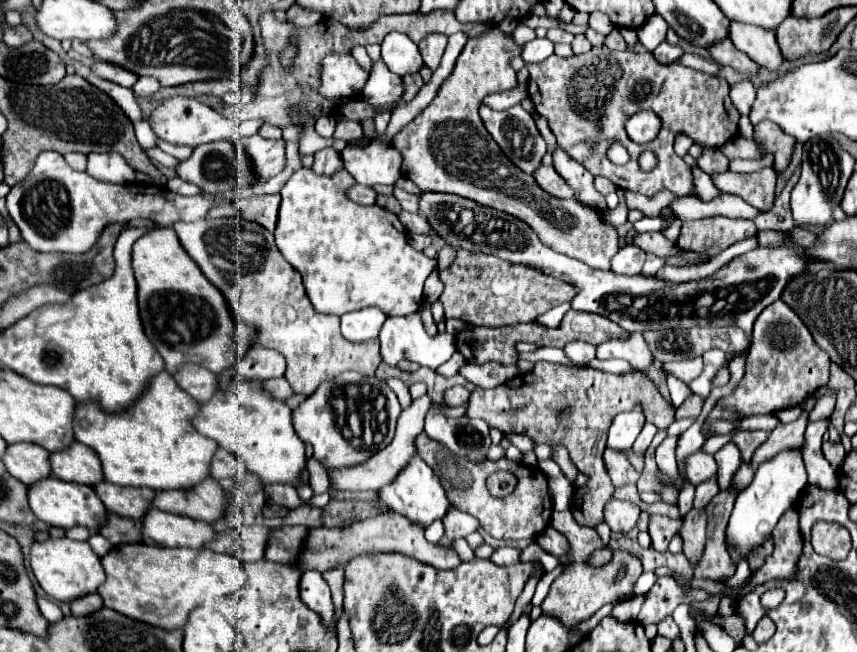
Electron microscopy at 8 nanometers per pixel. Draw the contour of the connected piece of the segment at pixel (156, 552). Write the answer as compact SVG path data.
M120 544L102 556L106 582L98 588L104 606L128 618L162 630L178 630L188 622L196 606L234 594L246 584L246 572L238 558L208 548L164 548L148 544Z

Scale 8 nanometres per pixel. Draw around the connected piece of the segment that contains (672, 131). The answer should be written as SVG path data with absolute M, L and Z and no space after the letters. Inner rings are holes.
M602 46L574 58L552 54L540 64L528 64L528 72L528 96L534 102L536 112L548 120L558 146L594 176L606 176L618 188L640 192L644 196L654 196L662 188L668 188L676 196L692 194L690 166L674 152L674 140L678 134L686 134L698 144L711 148L720 148L738 134L740 114L736 110L726 112L726 80L678 64L660 64L650 52L614 52ZM570 86L600 86L600 92L594 100L588 100L578 108L570 96ZM638 110L652 110L662 120L660 136L648 144L658 156L658 166L650 172L642 172L636 162L638 154L644 152L646 146L632 142L624 130L626 118ZM612 142L620 142L628 150L632 158L628 164L618 166L608 160L606 152Z

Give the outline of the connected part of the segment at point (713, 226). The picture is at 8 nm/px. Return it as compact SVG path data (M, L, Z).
M708 216L700 220L686 220L682 224L678 246L682 246L684 250L698 250L716 256L730 244L754 236L756 232L758 230L752 220Z

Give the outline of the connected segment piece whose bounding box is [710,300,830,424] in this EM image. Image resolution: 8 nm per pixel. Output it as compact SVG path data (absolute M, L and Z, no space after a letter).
M778 300L762 310L762 314L754 322L752 332L752 346L746 358L746 374L734 394L722 398L718 406L710 412L710 418L726 418L732 424L738 424L734 414L726 410L732 408L740 416L754 416L754 414L776 414L784 408L798 406L806 398L810 398L820 386L828 384L828 368L830 358L824 350L820 350L800 320L800 316L784 302Z

